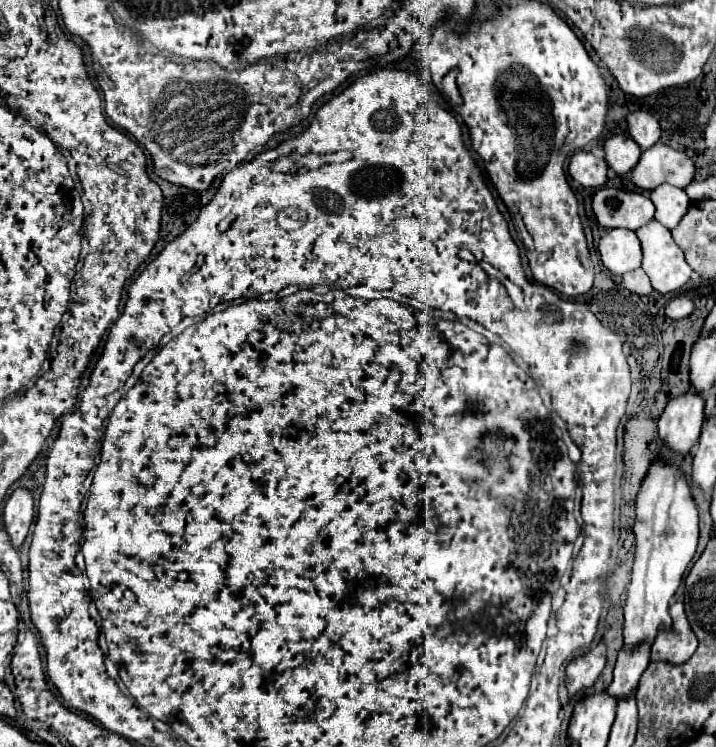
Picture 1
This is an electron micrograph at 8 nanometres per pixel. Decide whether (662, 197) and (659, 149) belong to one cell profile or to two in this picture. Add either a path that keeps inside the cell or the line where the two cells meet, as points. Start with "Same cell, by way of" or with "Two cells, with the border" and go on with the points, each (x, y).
Two cells, with the border (648, 193), (651, 192), (654, 188), (661, 186), (662, 184), (669, 184), (675, 186), (676, 188), (685, 189)

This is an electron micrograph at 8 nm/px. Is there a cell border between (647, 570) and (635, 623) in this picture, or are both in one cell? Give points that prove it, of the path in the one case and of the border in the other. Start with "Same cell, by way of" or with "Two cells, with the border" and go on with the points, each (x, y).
Same cell, by way of (640, 595)

